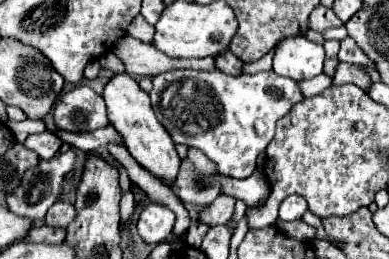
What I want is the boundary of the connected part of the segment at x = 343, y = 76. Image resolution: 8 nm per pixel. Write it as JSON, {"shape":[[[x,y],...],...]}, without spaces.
{"shape":[[[340,63],[338,69],[336,69],[336,77],[332,79],[334,85],[340,85],[340,83],[354,83],[356,87],[360,87],[364,93],[368,93],[372,81],[368,77],[368,73],[364,73],[360,67],[356,65],[350,65],[350,63]]]}

